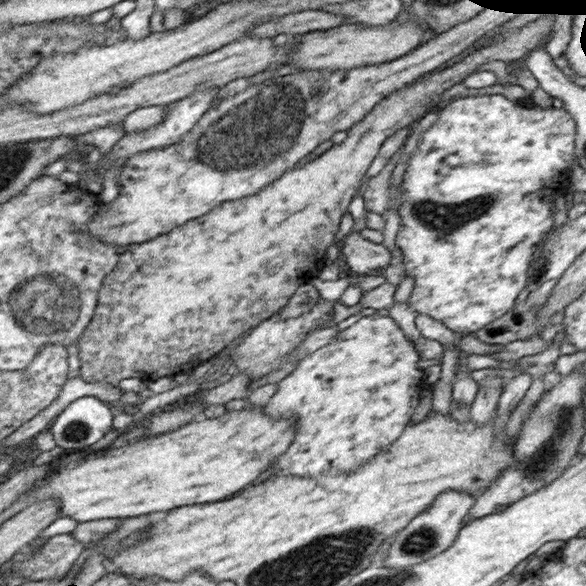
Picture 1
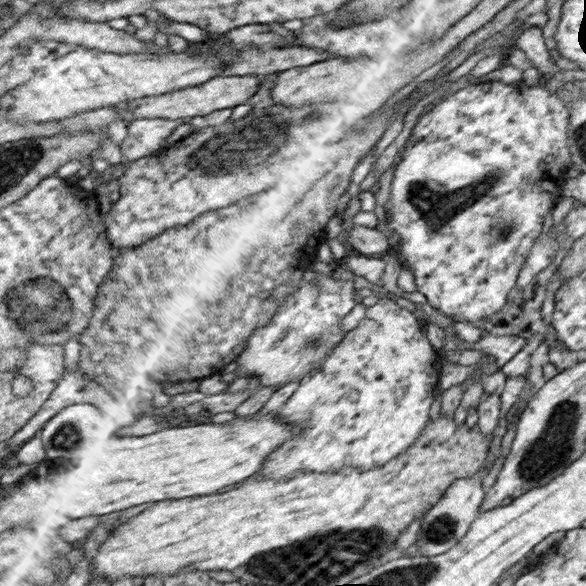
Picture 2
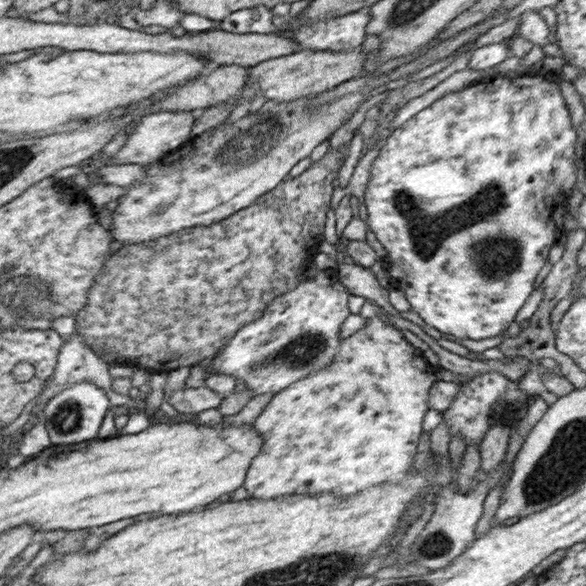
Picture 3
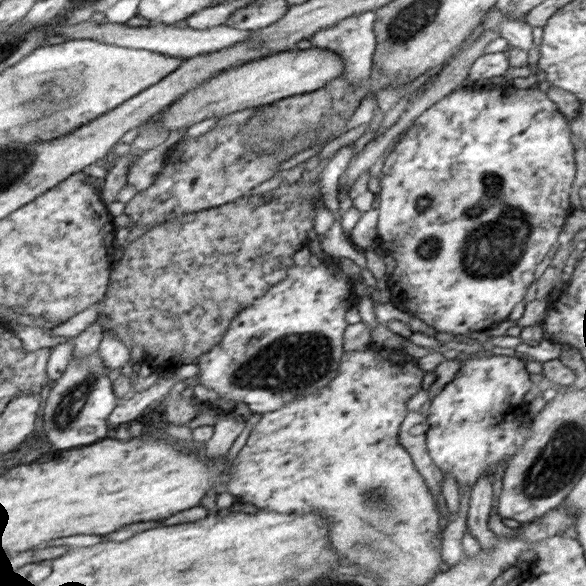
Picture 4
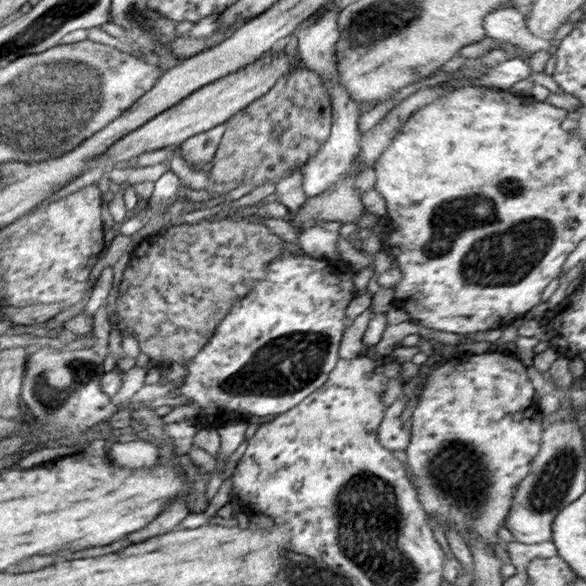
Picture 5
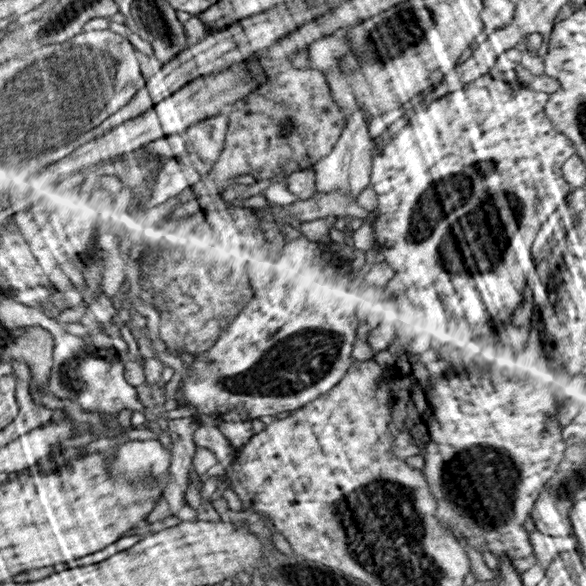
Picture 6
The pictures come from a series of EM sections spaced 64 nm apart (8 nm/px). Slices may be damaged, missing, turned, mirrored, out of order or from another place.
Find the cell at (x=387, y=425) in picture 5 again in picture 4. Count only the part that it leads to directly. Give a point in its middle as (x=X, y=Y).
(x=415, y=427)

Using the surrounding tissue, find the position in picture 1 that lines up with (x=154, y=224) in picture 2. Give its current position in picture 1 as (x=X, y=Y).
(x=170, y=219)

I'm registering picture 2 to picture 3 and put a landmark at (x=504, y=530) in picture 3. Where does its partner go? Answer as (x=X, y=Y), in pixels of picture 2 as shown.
(x=500, y=513)

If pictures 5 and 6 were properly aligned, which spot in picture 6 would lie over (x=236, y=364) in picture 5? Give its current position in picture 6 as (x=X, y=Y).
(x=247, y=361)

